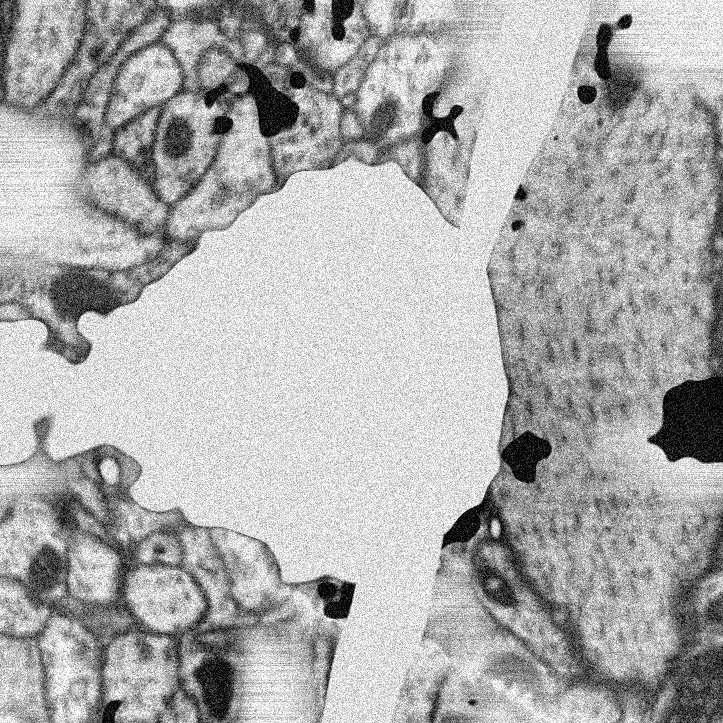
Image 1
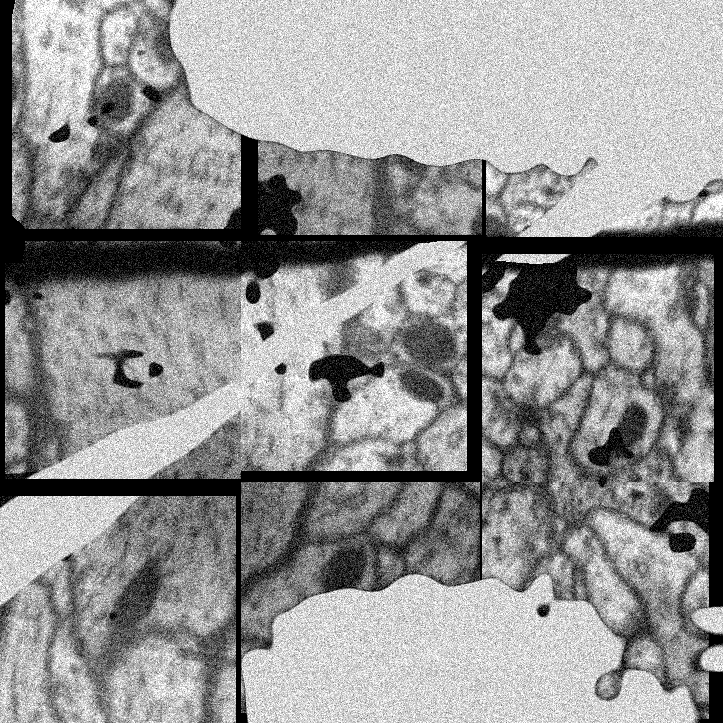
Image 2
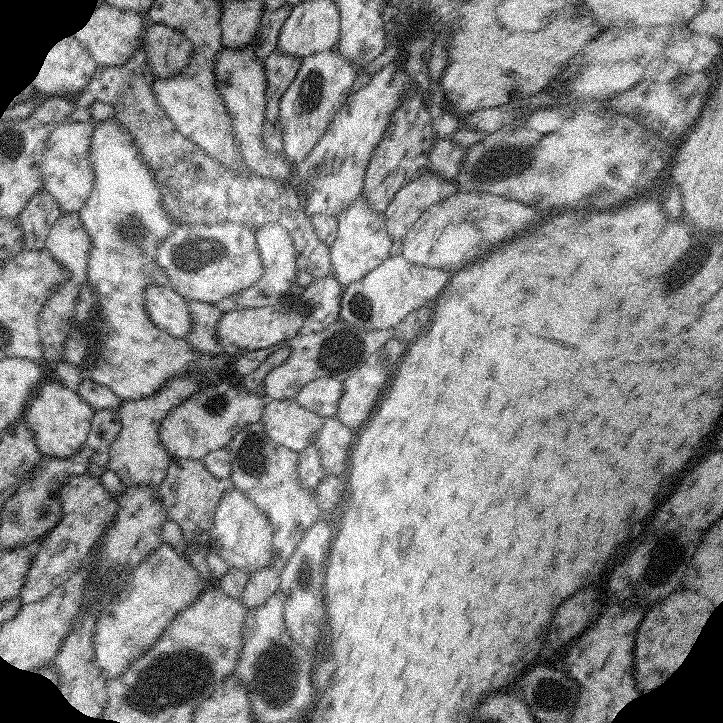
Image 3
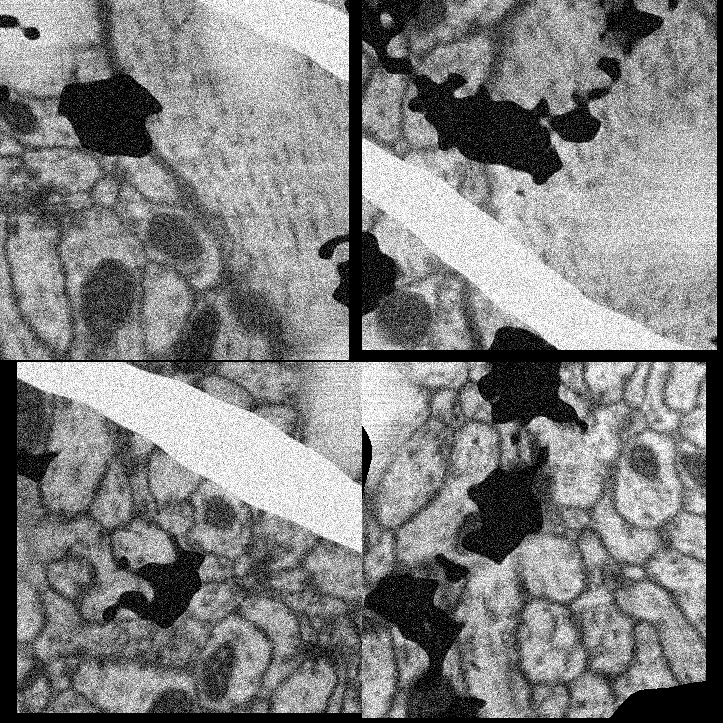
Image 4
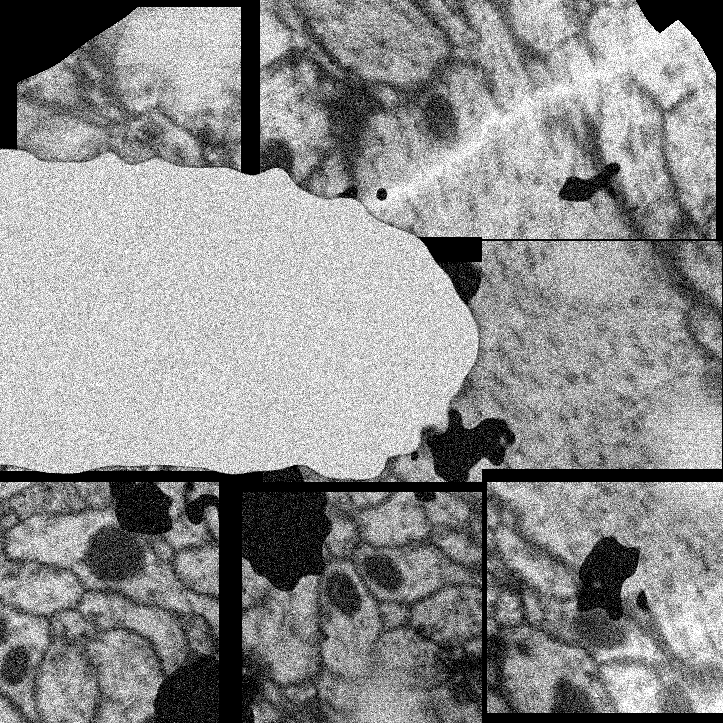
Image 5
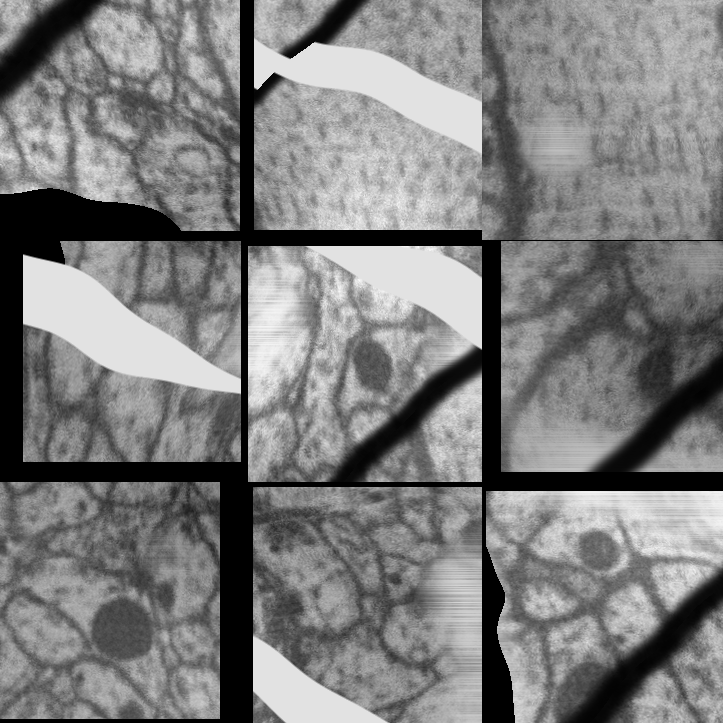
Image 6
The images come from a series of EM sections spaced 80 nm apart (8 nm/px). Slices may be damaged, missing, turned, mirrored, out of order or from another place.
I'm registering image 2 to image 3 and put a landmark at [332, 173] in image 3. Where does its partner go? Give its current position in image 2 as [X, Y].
[509, 539]

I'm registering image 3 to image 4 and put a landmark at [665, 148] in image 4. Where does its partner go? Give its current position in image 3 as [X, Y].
[619, 387]

